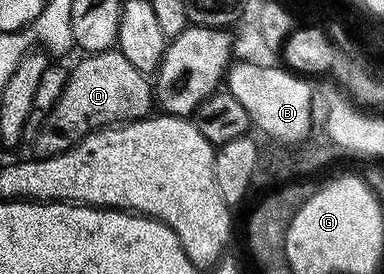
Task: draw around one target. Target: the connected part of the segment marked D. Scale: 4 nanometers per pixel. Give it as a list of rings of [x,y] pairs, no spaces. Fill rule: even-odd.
[[[109,50],[84,54],[81,57],[76,65],[71,65],[68,81],[58,98],[58,102],[54,102],[54,106],[40,124],[40,133],[34,138],[37,157],[57,156],[73,148],[89,132],[96,132],[100,128],[129,124],[132,120],[144,120],[147,116],[153,115],[153,81],[145,73],[138,71],[123,54],[118,50]]]

